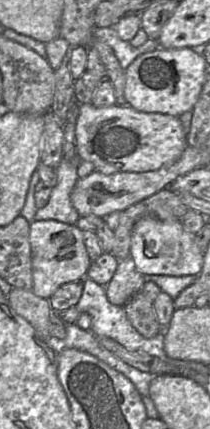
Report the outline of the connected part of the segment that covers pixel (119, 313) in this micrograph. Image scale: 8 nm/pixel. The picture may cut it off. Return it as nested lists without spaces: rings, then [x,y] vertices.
[[[89,277],[83,278],[84,288],[80,300],[75,305],[80,313],[88,313],[91,316],[90,331],[97,337],[108,337],[114,339],[126,349],[135,352],[144,352],[155,356],[170,365],[178,366],[192,361],[172,359],[167,356],[164,349],[164,337],[167,334],[167,328],[164,328],[159,334],[152,338],[143,337],[130,323],[127,318],[124,306],[117,306],[108,300],[105,286],[98,284]]]

